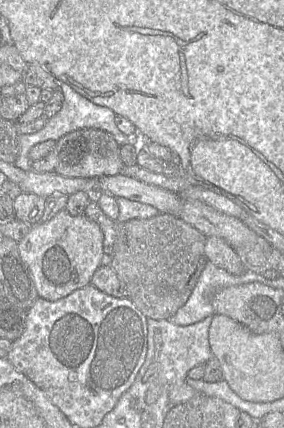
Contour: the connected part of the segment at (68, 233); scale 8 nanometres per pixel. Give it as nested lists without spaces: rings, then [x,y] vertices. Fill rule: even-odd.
[[[63,209],[50,220],[32,225],[30,231],[18,242],[18,247],[22,260],[32,273],[39,297],[57,301],[73,291],[91,284],[95,271],[106,262],[103,242],[104,235],[99,224],[84,214],[73,216]]]

